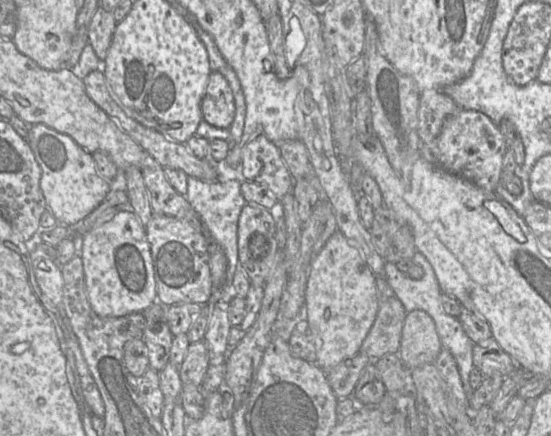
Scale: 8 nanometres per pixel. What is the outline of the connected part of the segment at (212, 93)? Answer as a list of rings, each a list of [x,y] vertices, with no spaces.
[[[211,71],[201,102],[203,119],[210,125],[229,129],[235,116],[235,102],[232,89],[225,77]]]

